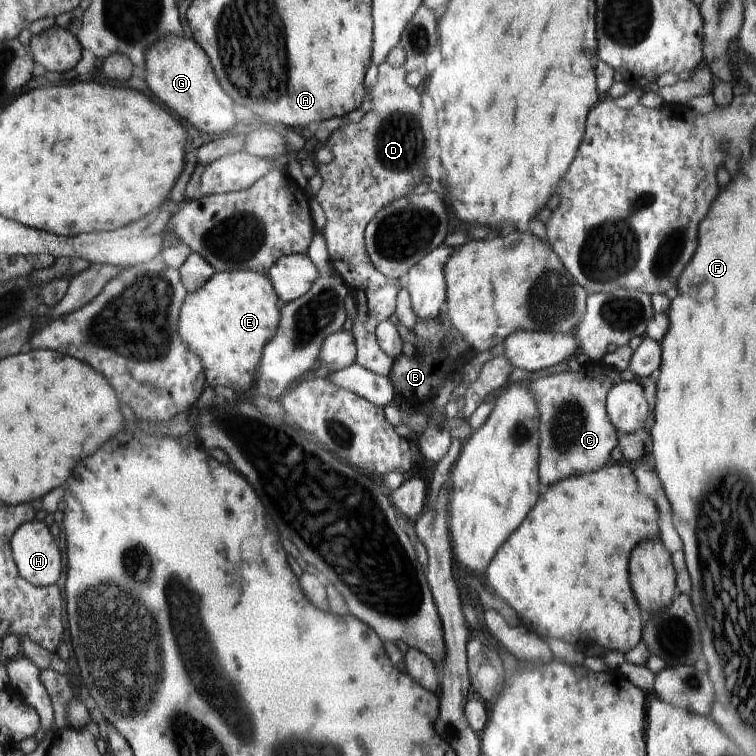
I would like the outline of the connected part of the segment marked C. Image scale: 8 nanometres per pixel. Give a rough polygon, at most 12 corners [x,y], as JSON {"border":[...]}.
{"border":[[603,359],[530,380],[540,490],[596,472],[619,436]]}

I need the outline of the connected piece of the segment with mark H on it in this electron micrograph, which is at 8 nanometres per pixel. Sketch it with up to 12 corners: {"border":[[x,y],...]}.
{"border":[[43,522],[10,538],[15,566],[34,587],[55,585],[62,554]]}

